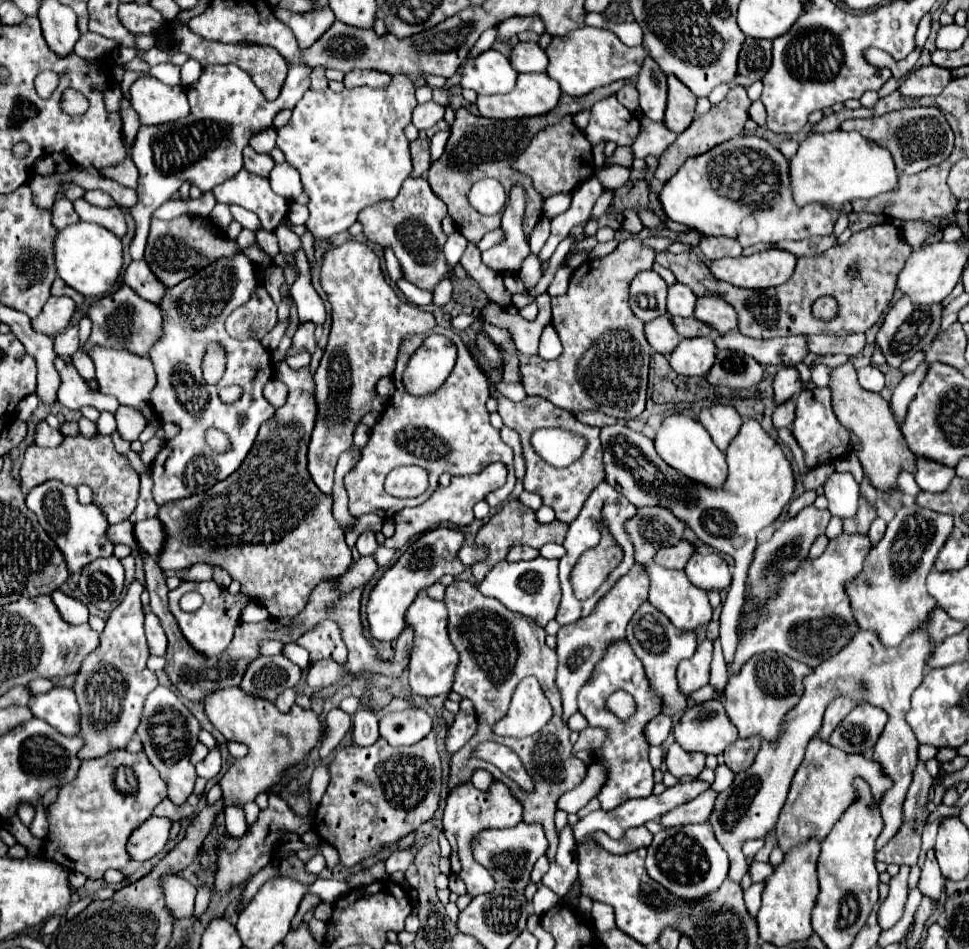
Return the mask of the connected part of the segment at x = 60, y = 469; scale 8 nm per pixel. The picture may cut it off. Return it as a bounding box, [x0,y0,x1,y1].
[20,435,140,523]

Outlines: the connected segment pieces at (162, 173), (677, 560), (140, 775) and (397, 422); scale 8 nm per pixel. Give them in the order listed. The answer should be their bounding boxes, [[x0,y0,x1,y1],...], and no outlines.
[[130,63,312,259],[656,539,696,569],[42,749,166,879],[344,327,514,519]]

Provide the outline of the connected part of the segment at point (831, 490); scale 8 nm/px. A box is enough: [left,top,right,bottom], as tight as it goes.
[824,473,858,519]

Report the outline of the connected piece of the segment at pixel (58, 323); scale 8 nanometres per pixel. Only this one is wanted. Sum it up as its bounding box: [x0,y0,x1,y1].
[32,297,74,335]

